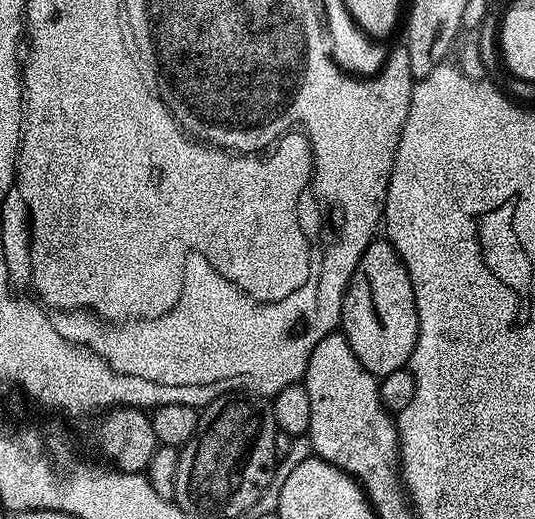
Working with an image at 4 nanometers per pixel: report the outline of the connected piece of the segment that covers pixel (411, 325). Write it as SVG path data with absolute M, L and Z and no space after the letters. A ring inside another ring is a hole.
M376 239L365 247L365 255L361 255L353 271L343 300L341 332L349 347L353 347L353 355L357 355L361 367L376 379L404 368L410 362L419 338L417 303L409 271L390 241Z

